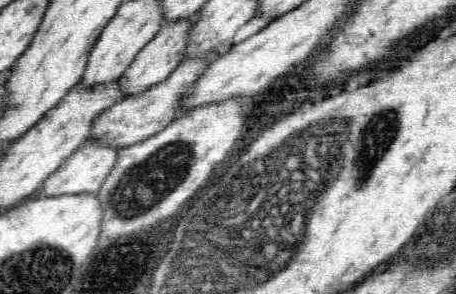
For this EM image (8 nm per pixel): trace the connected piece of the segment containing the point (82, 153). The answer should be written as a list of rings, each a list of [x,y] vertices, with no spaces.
[[[86,140],[61,166],[50,174],[40,187],[41,196],[65,196],[65,194],[98,193],[114,167],[118,149],[98,140]]]

